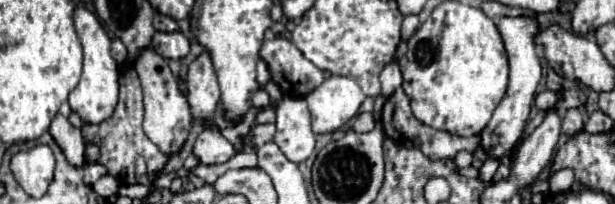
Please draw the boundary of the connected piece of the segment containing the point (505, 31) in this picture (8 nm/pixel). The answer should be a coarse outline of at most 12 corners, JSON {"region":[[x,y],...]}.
{"region":[[534,16],[496,26],[510,60],[510,84],[480,132],[494,158],[522,138],[542,76]]}

